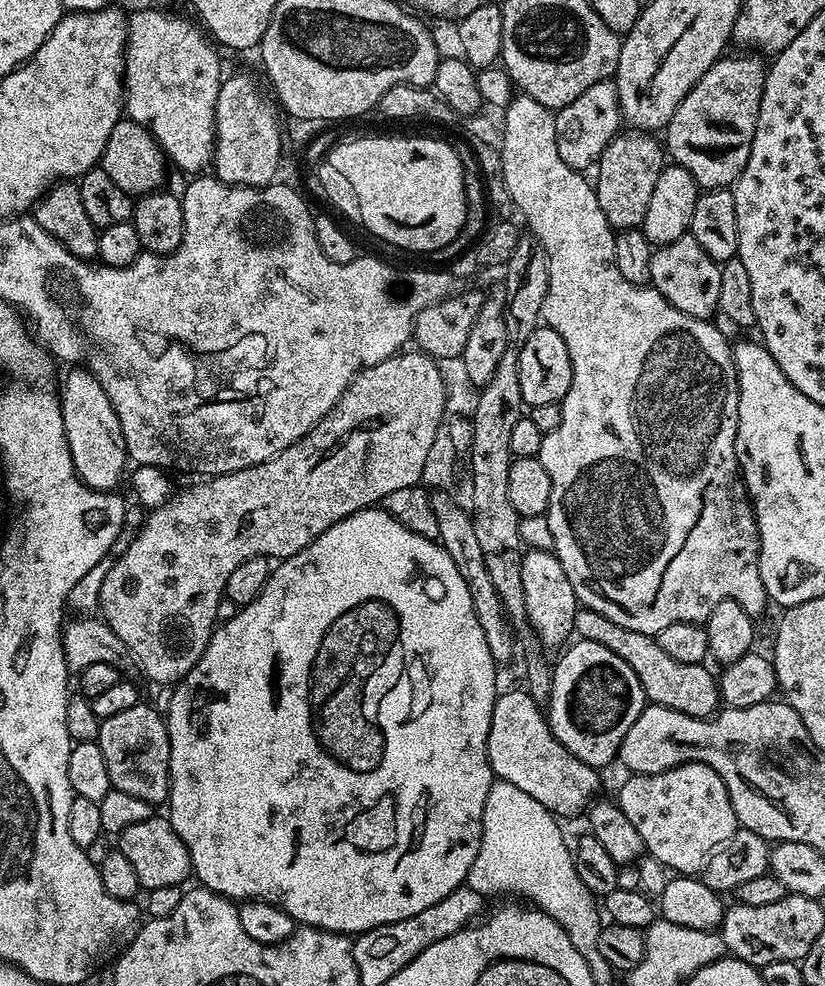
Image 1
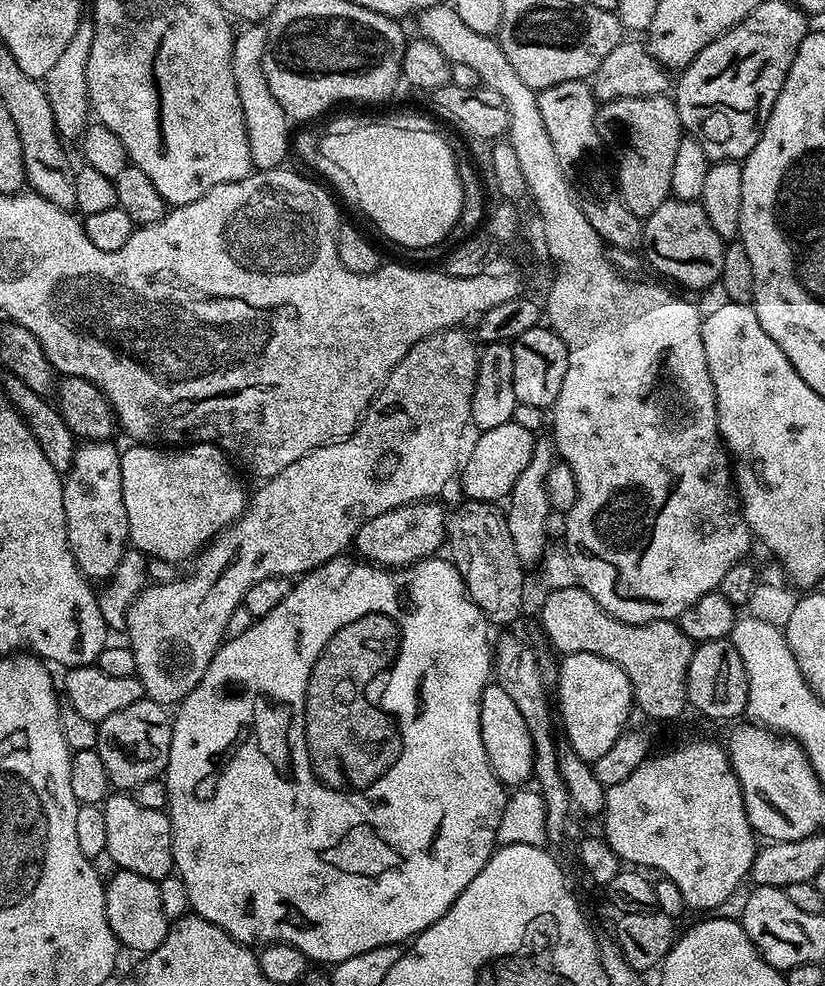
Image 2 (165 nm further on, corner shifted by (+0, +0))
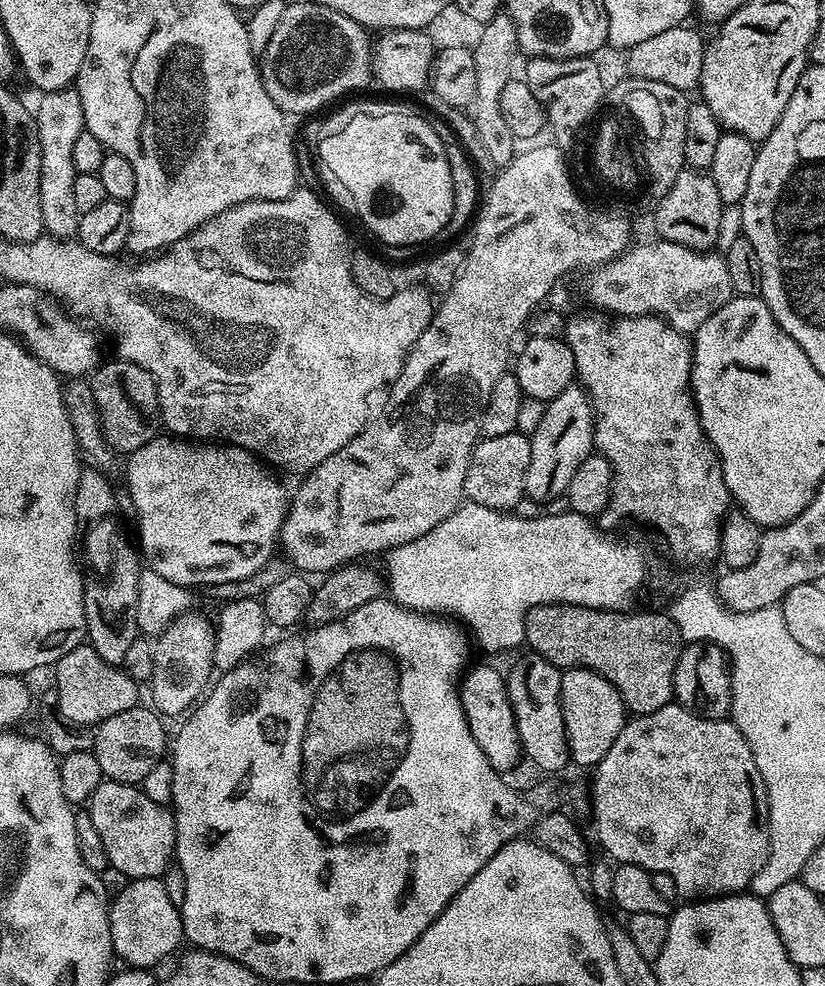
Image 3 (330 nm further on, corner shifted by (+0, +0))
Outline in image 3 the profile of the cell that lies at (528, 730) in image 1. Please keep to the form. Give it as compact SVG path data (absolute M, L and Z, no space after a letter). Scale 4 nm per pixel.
M480 664L477 668L469 667L463 673L458 685L460 689L460 705L466 714L466 722L470 726L470 734L474 734L474 742L482 754L486 754L486 762L501 774L508 771L522 760L518 726L514 722L514 710L508 697L508 682L503 671L491 668L488 664Z

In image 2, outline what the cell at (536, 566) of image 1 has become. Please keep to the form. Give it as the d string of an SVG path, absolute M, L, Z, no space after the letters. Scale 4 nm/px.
M548 438L537 439L534 454L530 458L530 466L522 470L518 482L514 482L514 490L507 501L506 517L513 535L514 547L520 563L524 566L539 565L549 551L548 545L548 515L553 515L554 509L548 497L548 472L557 463L558 453L553 441Z

